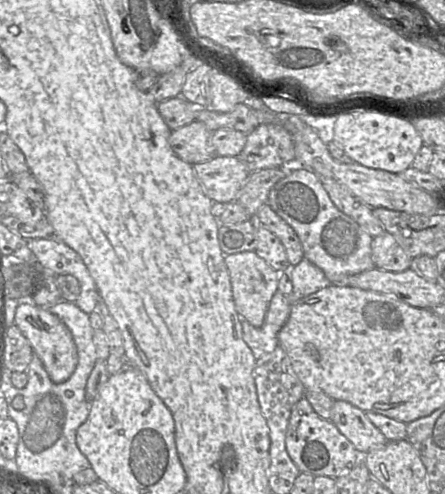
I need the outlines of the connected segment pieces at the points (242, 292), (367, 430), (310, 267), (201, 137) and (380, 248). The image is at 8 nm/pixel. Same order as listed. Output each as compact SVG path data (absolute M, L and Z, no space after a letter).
M244 251L225 255L225 264L229 271L233 299L236 310L241 318L259 328L263 325L269 303L278 291L280 273L274 270L266 261L260 258L255 251Z
M335 400L331 422L354 445L360 454L388 443L383 433L367 418L364 411L349 402Z
M306 258L291 267L290 273L293 284L293 290L289 296L290 305L331 284L324 272Z
M194 120L171 131L169 145L184 162L191 165L206 162L215 156L211 145L212 132L203 122Z
M386 231L373 238L371 257L376 268L390 272L403 272L412 266L412 259Z

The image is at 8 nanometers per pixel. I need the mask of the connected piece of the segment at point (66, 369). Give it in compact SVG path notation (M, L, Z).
M30 300L21 301L14 322L29 341L52 382L60 384L67 381L78 364L77 348L68 327L47 308L39 307Z

